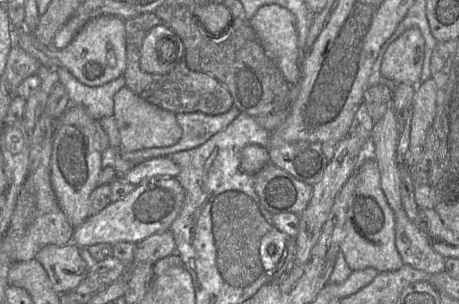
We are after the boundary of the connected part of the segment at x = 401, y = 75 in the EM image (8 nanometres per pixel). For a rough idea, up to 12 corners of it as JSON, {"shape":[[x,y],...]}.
{"shape":[[406,30],[387,48],[383,77],[416,86],[424,58],[424,38]]}

